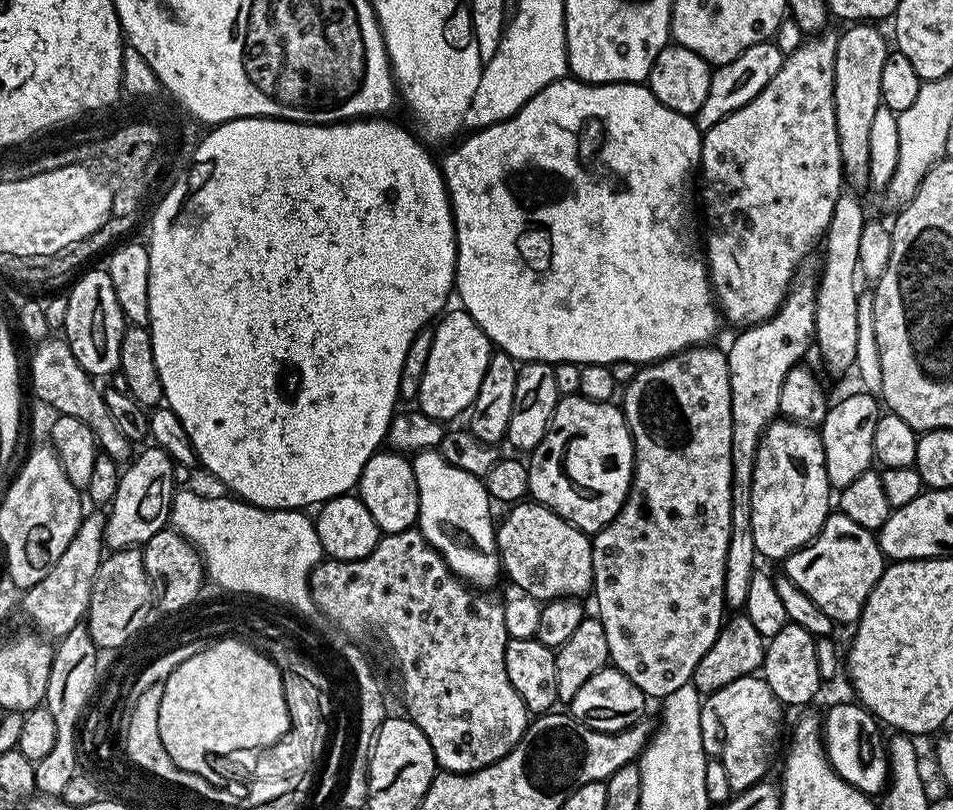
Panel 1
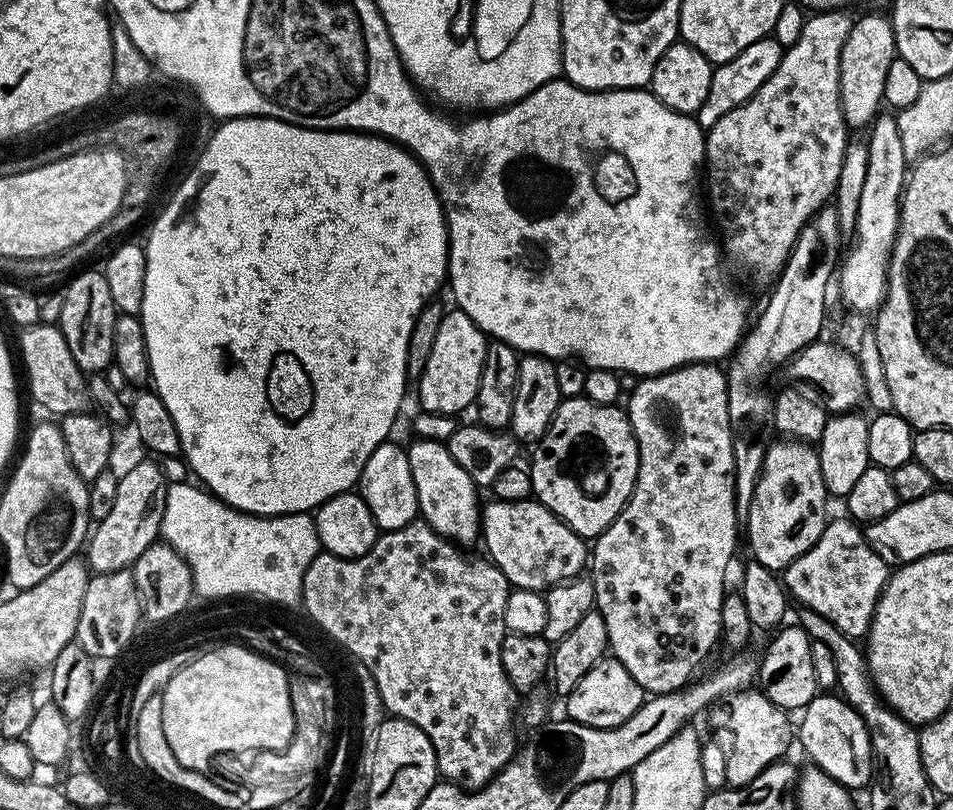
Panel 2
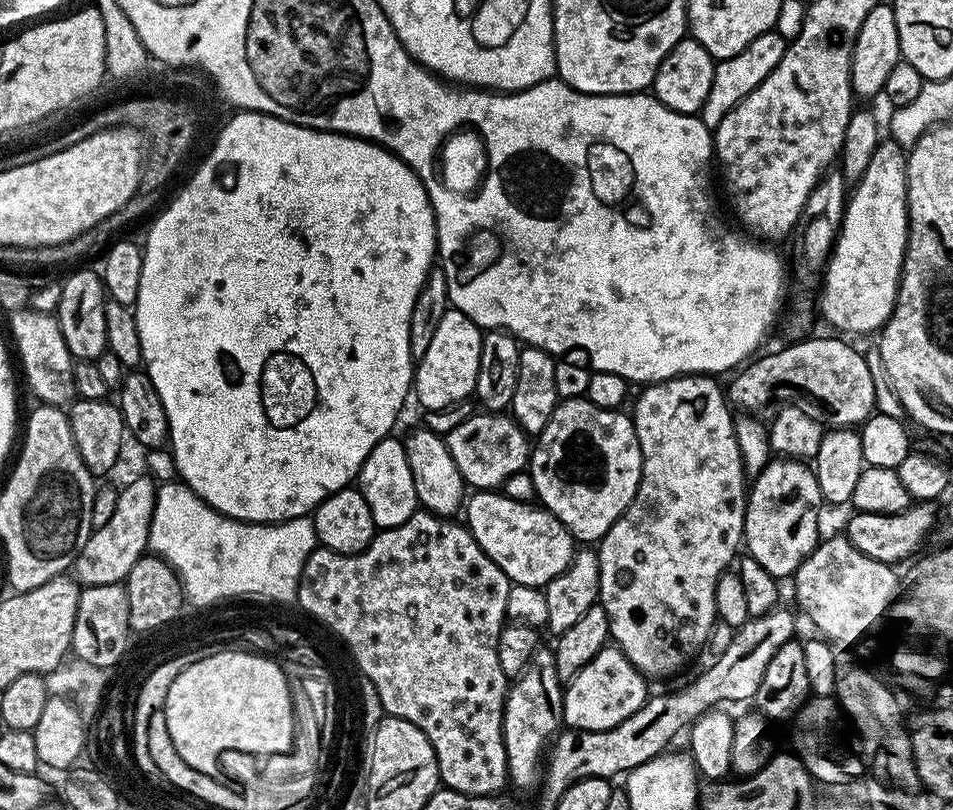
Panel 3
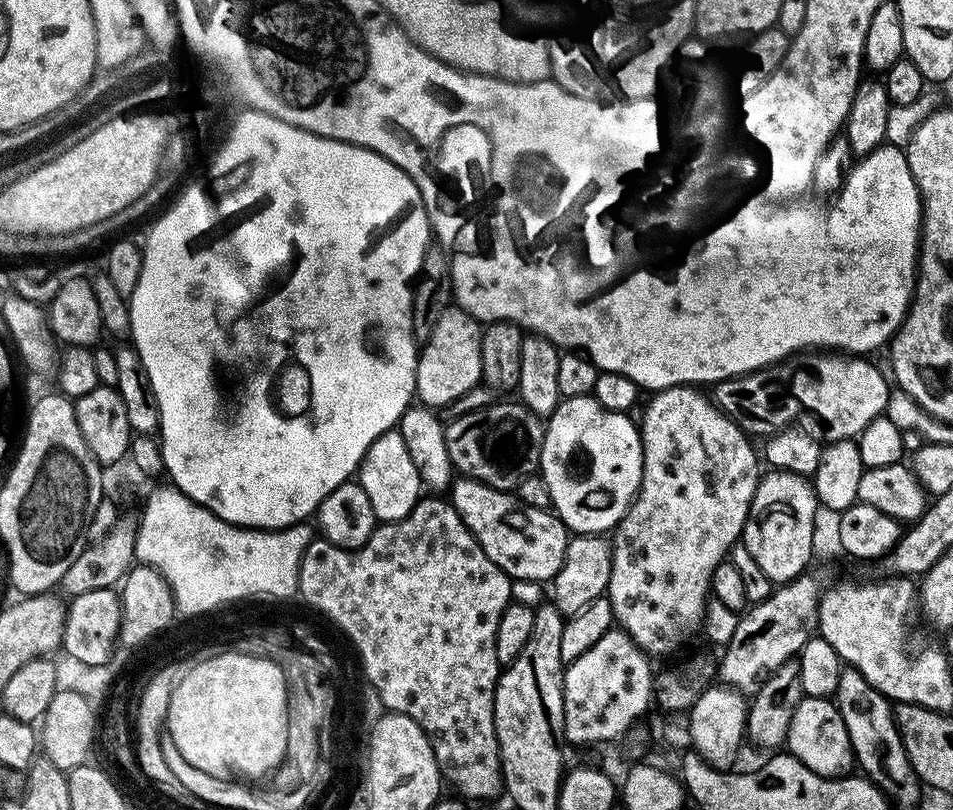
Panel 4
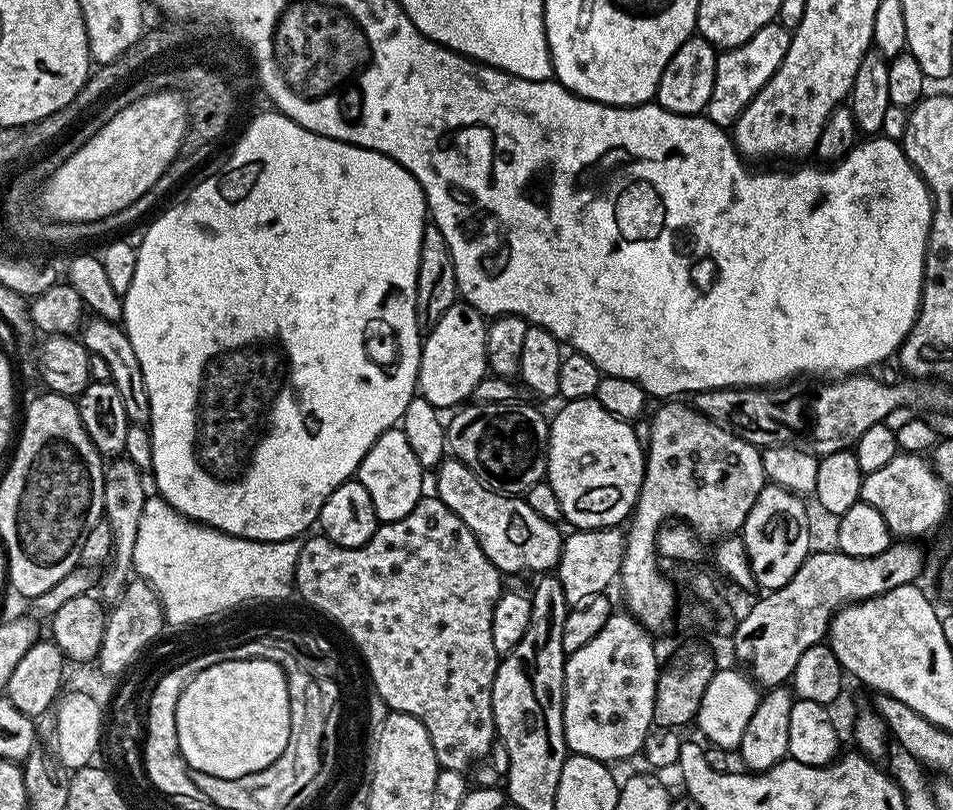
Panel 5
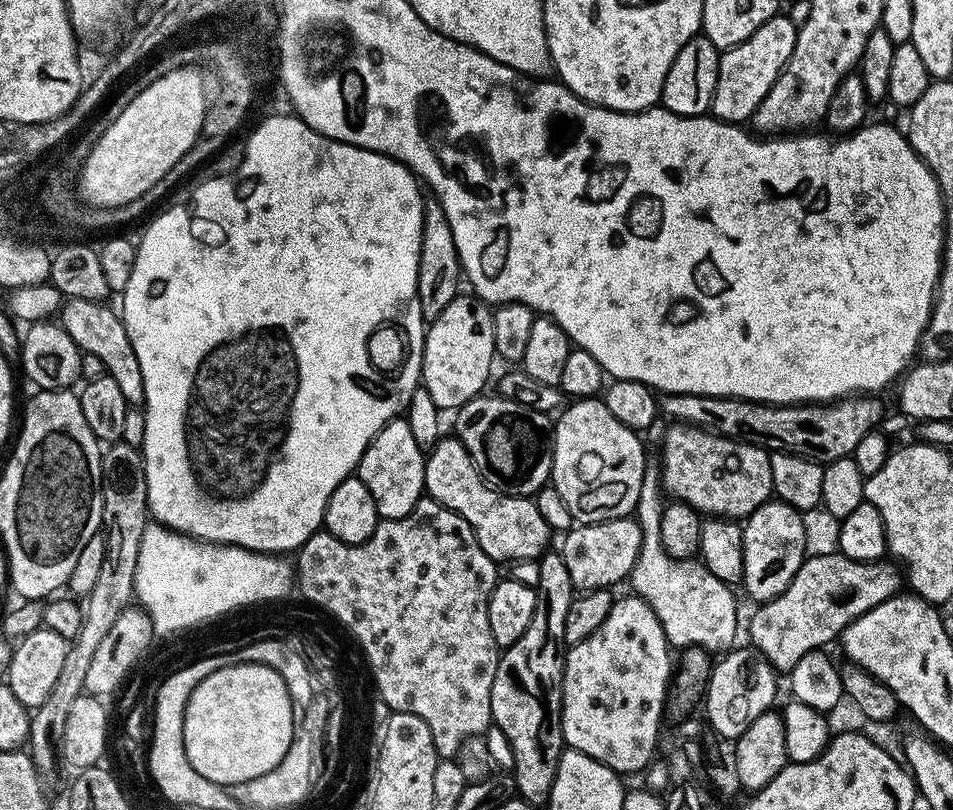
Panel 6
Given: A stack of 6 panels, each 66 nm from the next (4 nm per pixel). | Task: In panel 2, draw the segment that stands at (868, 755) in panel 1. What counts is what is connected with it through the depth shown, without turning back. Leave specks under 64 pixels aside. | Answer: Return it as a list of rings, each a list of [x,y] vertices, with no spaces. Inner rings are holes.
[[[818,694],[809,704],[802,710],[804,716],[798,722],[798,744],[804,747],[804,752],[809,756],[811,763],[815,767],[821,768],[830,778],[834,778],[843,788],[849,790],[857,790],[856,788],[864,788],[868,784],[868,779],[874,776],[874,757],[872,754],[872,743],[870,742],[870,734],[866,722],[858,714],[858,710],[854,710],[836,694]]]

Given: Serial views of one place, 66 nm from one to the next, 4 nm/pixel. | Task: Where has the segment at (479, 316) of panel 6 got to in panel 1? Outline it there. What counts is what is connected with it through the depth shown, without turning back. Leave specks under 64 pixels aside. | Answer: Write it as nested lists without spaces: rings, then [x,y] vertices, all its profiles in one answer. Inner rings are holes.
[[[445,311],[435,325],[434,342],[430,346],[426,374],[422,374],[418,393],[419,411],[441,422],[449,422],[455,416],[463,417],[471,409],[494,351],[488,335],[476,325],[474,318],[470,318],[466,311],[455,311]]]

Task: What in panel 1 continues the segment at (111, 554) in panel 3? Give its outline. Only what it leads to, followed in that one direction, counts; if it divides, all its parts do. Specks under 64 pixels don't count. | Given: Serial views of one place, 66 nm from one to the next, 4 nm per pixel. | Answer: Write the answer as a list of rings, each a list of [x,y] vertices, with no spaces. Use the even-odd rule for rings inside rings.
[[[157,446],[149,447],[137,451],[121,471],[104,522],[104,542],[109,549],[142,546],[147,540],[154,538],[158,530],[169,527],[172,497],[178,488],[174,482],[174,461],[166,450]]]

